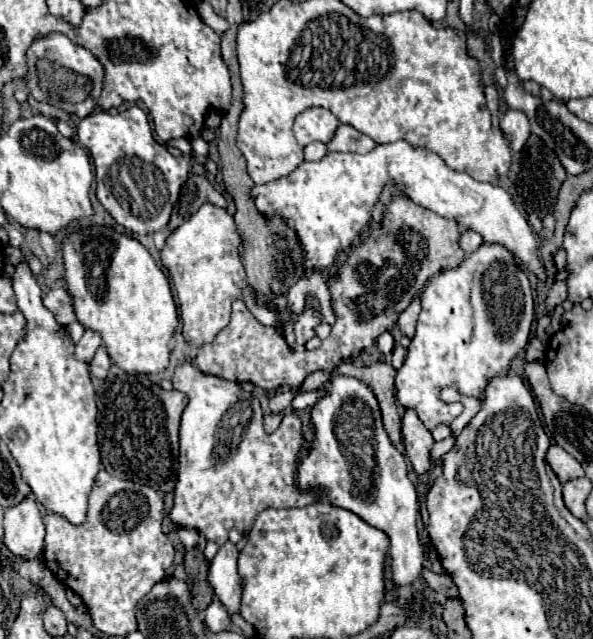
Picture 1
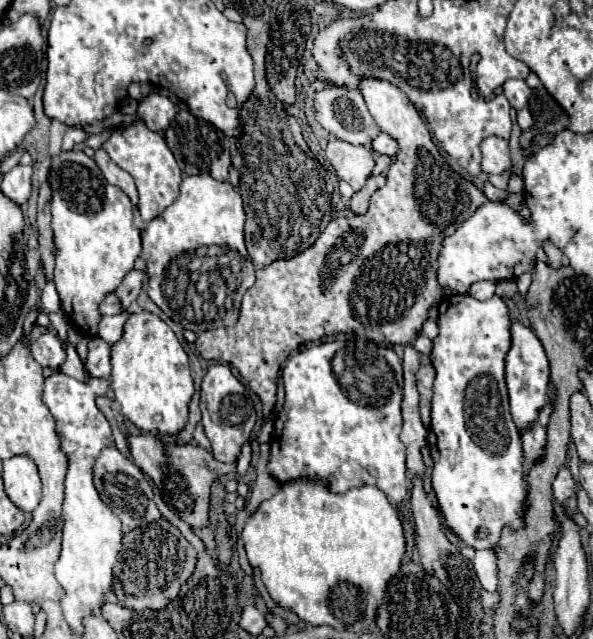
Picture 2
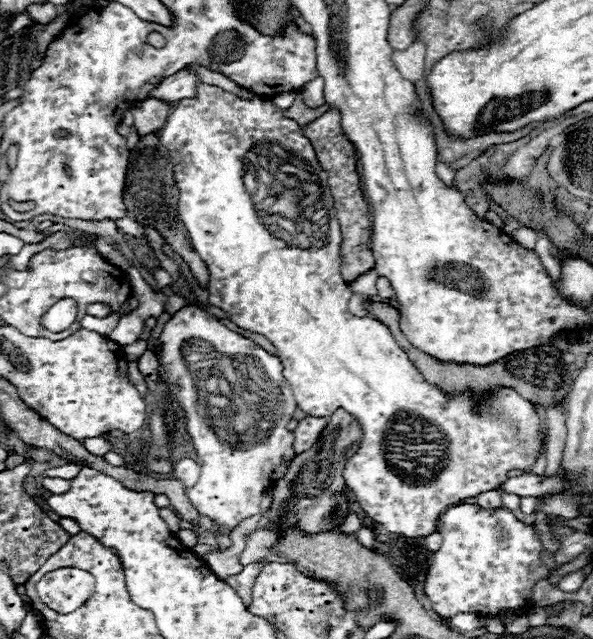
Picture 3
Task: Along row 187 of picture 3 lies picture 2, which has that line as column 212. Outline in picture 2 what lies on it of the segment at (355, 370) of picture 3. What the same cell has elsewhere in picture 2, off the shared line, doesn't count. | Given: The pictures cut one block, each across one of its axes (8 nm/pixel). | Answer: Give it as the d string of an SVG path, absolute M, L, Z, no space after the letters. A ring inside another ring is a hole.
M198 174L198 176L184 176L182 186L180 186L180 196L178 200L168 206L158 218L150 220L146 230L142 232L142 254L146 258L146 272L148 272L148 296L150 300L174 322L180 322L184 328L198 332L210 330L210 328L220 328L220 326L232 326L238 318L238 310L240 310L240 300L244 296L244 292L254 284L256 280L255 268L251 258L246 252L246 244L244 244L244 210L242 210L242 196L238 194L238 190L230 184L230 182L218 182L214 180L210 174ZM200 246L228 246L232 250L236 250L242 256L244 262L244 272L238 284L238 288L232 290L232 304L224 306L222 316L216 316L216 308L204 308L204 298L200 294L196 294L194 290L194 312L192 312L192 320L186 320L186 290L178 290L176 292L164 292L164 282L166 282L166 270L170 266L170 262L186 250L196 250Z

